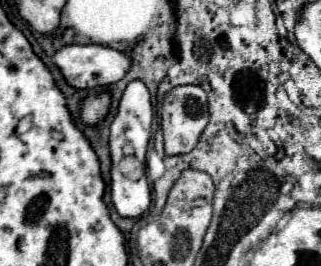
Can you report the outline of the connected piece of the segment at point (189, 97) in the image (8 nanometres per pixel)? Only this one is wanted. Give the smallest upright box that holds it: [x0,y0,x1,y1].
[162,85,208,155]

